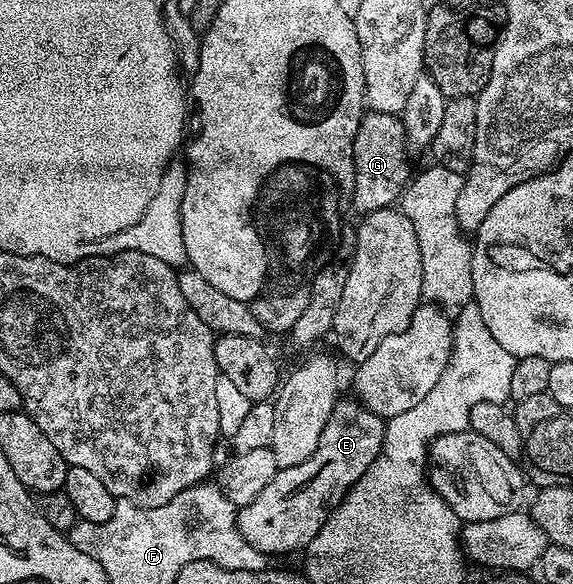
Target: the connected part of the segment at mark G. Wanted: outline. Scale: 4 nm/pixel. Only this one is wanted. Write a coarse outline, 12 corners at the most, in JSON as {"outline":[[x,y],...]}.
{"outline":[[362,116],[353,144],[358,214],[396,206],[411,180],[400,116]]}

